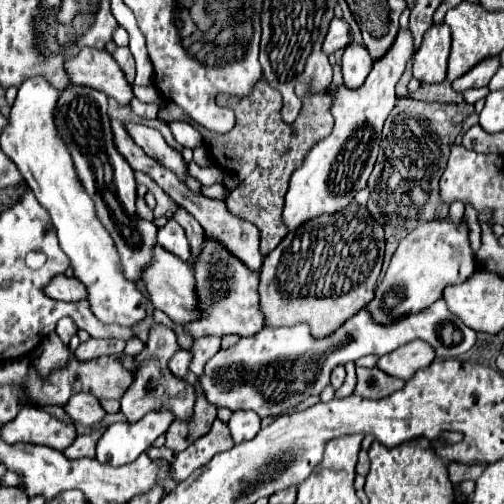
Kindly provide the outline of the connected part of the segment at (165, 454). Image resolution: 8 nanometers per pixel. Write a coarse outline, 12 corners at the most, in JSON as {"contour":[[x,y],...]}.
{"contour":[[150,447],[146,455],[152,461],[174,461],[176,453],[166,447]]}

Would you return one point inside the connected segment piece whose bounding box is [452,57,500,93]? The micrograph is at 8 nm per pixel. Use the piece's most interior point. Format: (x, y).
(480, 76)

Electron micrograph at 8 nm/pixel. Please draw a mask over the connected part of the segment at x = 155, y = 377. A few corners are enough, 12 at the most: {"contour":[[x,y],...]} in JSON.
{"contour":[[156,323],[120,399],[128,423],[170,409],[190,419],[194,387],[168,371],[174,331]]}

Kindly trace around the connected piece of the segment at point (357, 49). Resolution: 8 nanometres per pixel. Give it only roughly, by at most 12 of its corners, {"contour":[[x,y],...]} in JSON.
{"contour":[[350,43],[342,55],[344,85],[360,87],[374,59]]}

